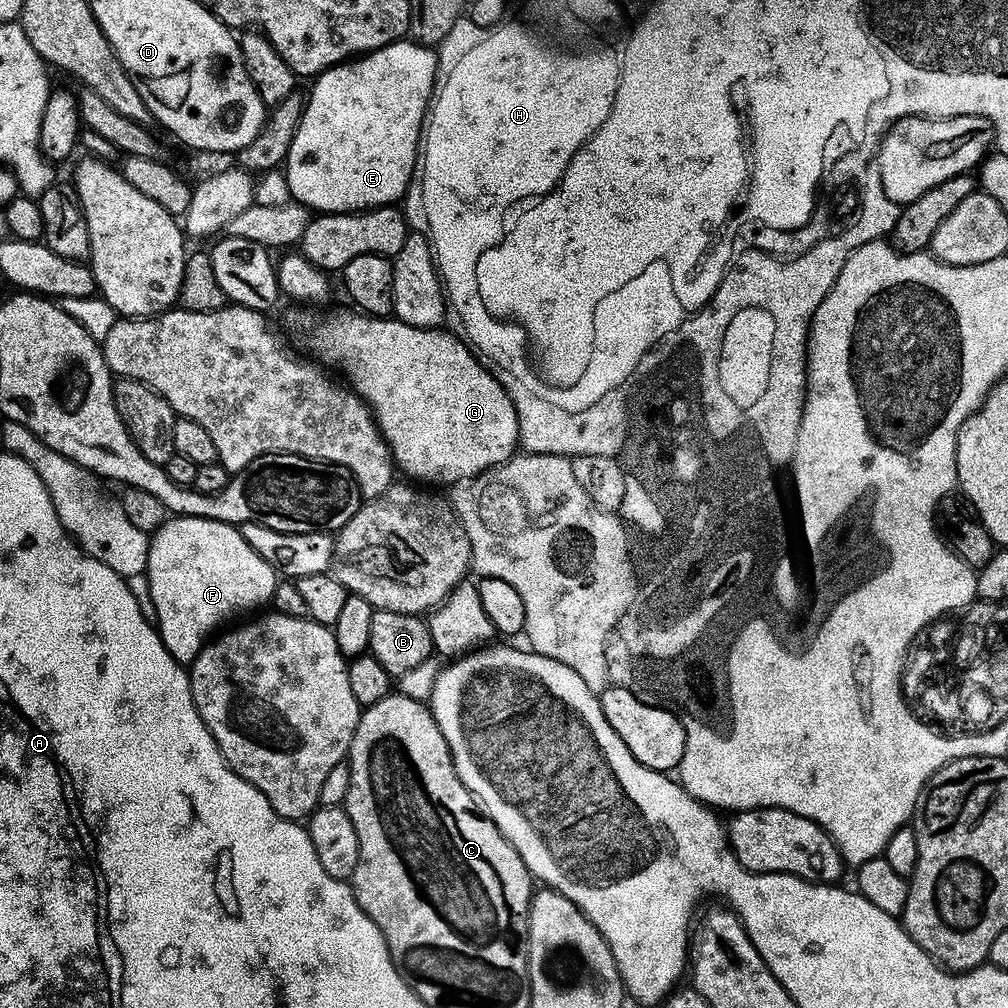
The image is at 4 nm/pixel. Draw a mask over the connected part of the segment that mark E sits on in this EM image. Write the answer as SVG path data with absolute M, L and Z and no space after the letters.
M408 38L315 77L286 161L291 199L316 214L358 212L403 201L435 81L436 52Z

